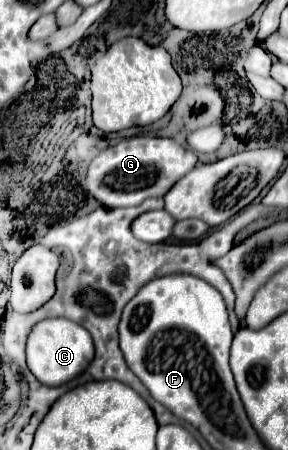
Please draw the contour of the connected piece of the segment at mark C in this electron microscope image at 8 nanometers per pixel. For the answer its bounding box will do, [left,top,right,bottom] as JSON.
[26,318,94,386]

